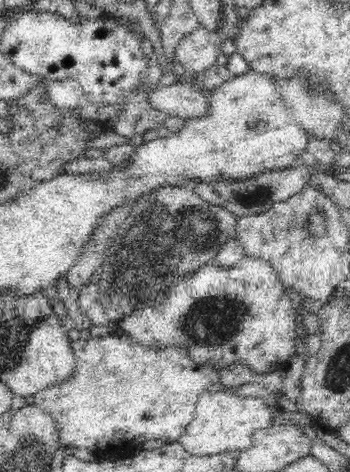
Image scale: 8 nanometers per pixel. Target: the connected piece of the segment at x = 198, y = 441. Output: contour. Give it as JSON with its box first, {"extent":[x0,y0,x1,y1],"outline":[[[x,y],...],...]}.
{"extent":[177,392,280,456],"outline":[[[202,392],[195,404],[195,417],[177,440],[193,456],[220,452],[244,452],[253,446],[253,434],[271,425],[280,409],[262,398],[241,398],[231,392]]]}

